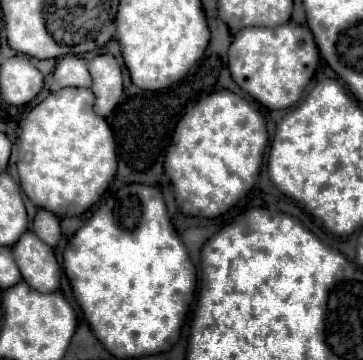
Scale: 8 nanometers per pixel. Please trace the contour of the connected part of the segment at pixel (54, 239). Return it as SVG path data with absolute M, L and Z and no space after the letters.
M37 210L37 216L33 220L31 230L49 246L57 246L61 228L59 228L59 218L47 210Z

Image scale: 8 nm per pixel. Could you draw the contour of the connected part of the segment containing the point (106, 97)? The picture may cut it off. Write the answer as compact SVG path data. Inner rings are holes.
M101 54L89 62L89 72L93 78L95 112L99 116L109 116L123 96L121 66L111 54Z

